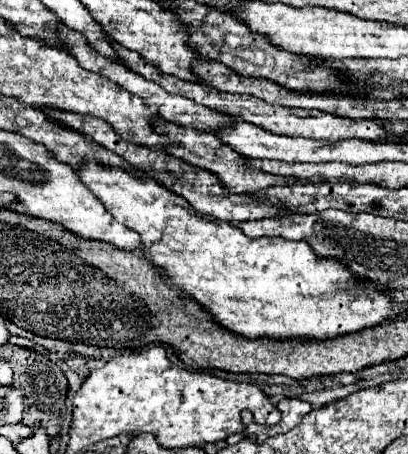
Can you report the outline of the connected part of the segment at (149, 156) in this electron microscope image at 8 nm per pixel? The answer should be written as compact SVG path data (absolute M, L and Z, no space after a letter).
M78 115L78 119L80 119L80 127L74 121L66 121L64 125L68 125L70 129L74 129L78 133L88 135L94 141L98 141L100 145L112 149L114 153L118 153L120 157L124 157L134 169L158 177L160 185L166 185L166 189L170 189L172 193L178 193L180 197L184 197L198 213L210 215L210 217L216 217L216 219L224 219L224 221L232 221L232 219L236 219L236 221L256 221L256 219L268 217L268 215L274 217L274 207L272 205L262 205L262 201L258 201L254 197L248 199L246 195L234 195L234 193L230 193L208 171L202 171L202 169L196 169L192 165L186 165L184 161L174 159L172 155L164 153L164 149L158 149L156 151L156 149L140 147L134 141L120 139L106 121L100 121L100 119L94 119L94 117L86 117L86 115Z

